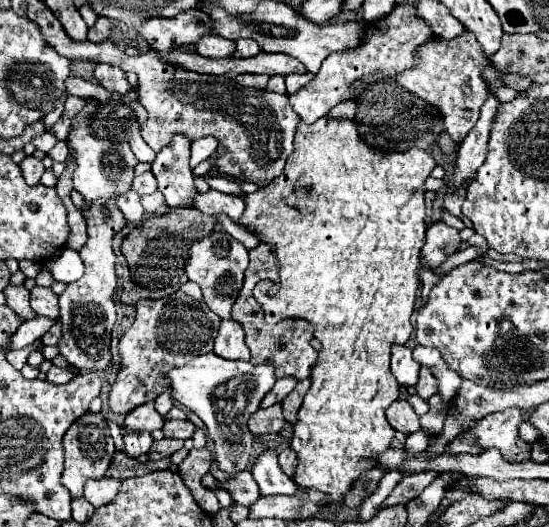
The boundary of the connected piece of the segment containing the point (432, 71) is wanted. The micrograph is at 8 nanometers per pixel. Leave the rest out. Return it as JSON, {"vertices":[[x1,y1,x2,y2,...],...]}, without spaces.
{"vertices":[[463,33,461,37,449,41,433,37,433,41,425,43,425,47,417,51,417,65,405,71,401,77,395,77,395,81,417,97,435,105,443,113,445,131,457,145,461,145,465,135,475,127,479,111,489,97,489,87,483,79,483,69,487,65,489,61,471,33]]}

